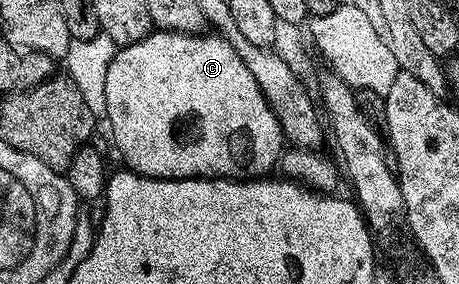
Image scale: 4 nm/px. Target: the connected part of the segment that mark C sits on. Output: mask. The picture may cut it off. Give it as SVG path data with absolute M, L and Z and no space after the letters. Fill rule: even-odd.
M153 31L145 39L132 45L122 46L116 52L105 80L105 103L107 104L106 123L111 124L111 137L123 156L128 170L139 173L142 177L159 177L163 181L180 181L186 177L225 177L233 181L249 181L263 179L268 176L270 169L274 170L279 164L279 156L285 148L285 138L281 123L275 111L271 109L261 87L249 73L249 68L241 61L226 38L220 35L203 37L199 33L169 33L166 31Z

